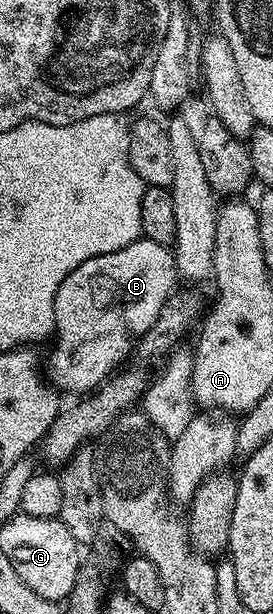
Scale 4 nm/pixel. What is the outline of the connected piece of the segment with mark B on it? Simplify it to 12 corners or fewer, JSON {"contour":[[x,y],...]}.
{"contour":[[143,238],[70,270],[47,379],[99,388],[177,284]]}

